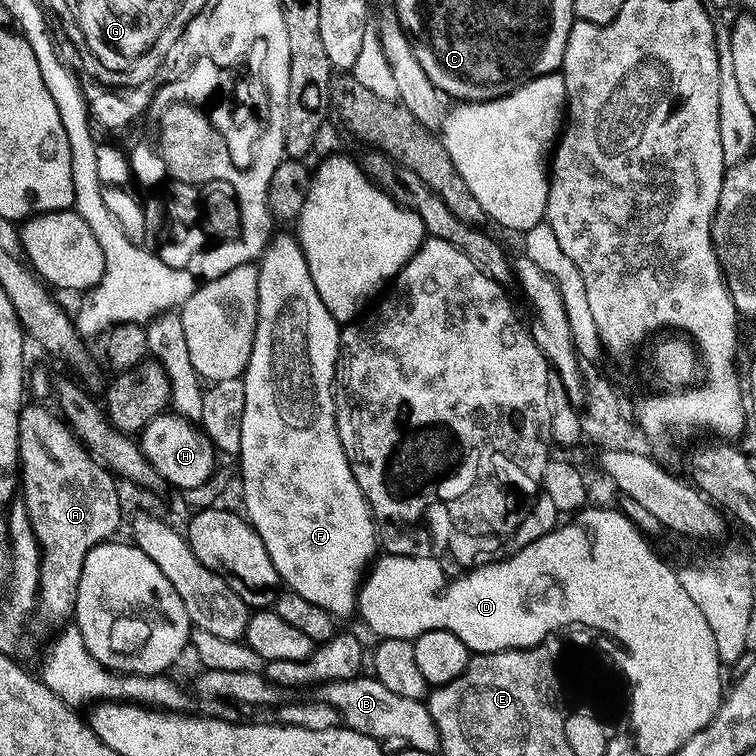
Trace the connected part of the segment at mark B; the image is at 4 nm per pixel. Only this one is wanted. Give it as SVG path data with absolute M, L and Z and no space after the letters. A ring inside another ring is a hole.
M361 674L353 680L329 680L319 689L319 699L337 712L343 727L352 728L381 742L401 740L420 752L436 752L440 746L440 732L430 718L423 699L402 698L388 690L372 674Z

